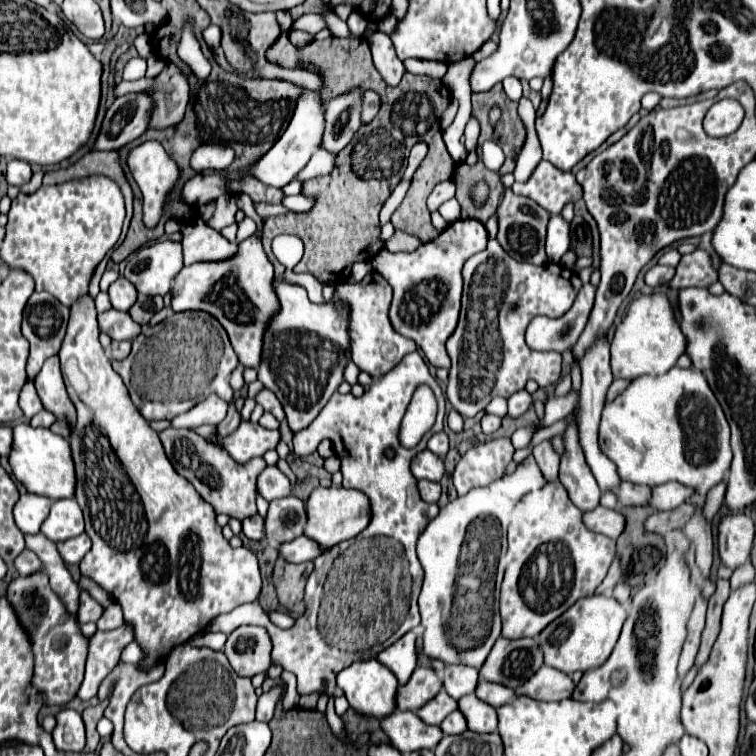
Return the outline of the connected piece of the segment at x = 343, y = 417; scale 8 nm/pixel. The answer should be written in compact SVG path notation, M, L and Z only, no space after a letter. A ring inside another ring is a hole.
M414 351L414 353L406 355L390 373L380 377L378 383L374 383L372 389L366 391L362 397L354 397L352 393L348 393L348 395L334 393L330 397L330 401L326 403L326 407L322 409L322 413L312 421L312 427L310 427L310 433L314 433L314 437L310 435L312 443L318 443L320 435L326 435L330 441L334 441L334 451L338 453L341 461L343 487L358 489L358 491L366 493L366 497L370 499L372 519L360 537L368 539L368 537L384 535L384 537L392 537L404 545L404 555L410 563L410 573L412 573L412 581L414 581L412 601L420 593L422 575L424 575L422 565L416 557L416 541L418 541L420 533L426 529L426 525L438 515L440 509L438 509L438 505L428 505L420 499L420 495L416 491L416 479L410 477L410 461L416 453L426 449L426 443L434 433L442 431L444 405L446 405L446 397L444 397L438 381L430 375L428 365L420 357L420 353ZM420 383L426 383L434 391L434 395L438 399L438 417L436 417L436 425L420 439L420 443L412 449L406 449L400 445L400 439L398 439L400 421L406 413L406 407L412 399L414 389ZM386 449L390 449L394 453L394 457L388 457Z

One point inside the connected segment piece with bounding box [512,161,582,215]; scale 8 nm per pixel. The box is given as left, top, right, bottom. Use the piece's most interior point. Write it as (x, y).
(548, 186)

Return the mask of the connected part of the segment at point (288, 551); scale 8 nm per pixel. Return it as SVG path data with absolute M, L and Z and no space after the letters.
M296 537L294 541L282 543L278 547L278 553L282 559L290 563L302 563L302 561L312 561L314 557L318 557L322 549L318 549L318 545L314 545L314 541L310 541L308 537Z

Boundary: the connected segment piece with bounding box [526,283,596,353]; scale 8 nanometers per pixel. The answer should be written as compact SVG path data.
M584 283L574 299L574 305L558 319L550 317L536 317L526 331L526 343L530 349L536 351L558 351L572 349L578 341L580 333L586 327L590 309L594 305L596 287Z

